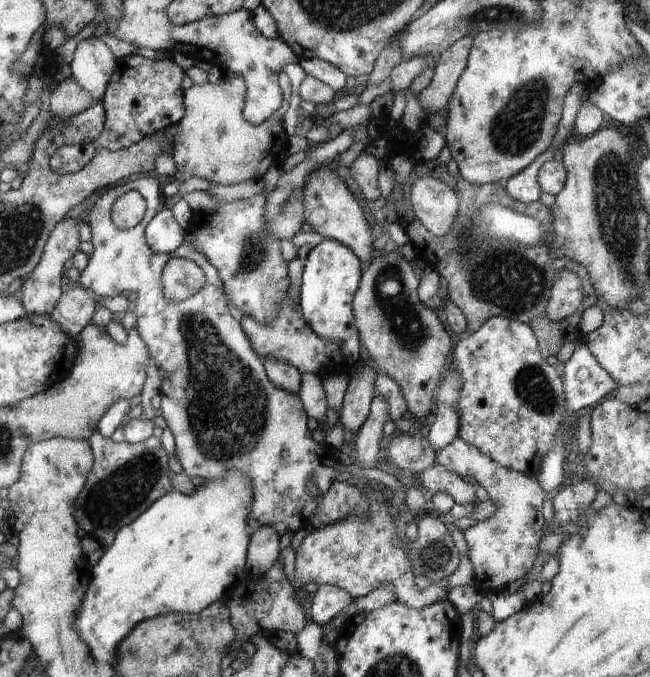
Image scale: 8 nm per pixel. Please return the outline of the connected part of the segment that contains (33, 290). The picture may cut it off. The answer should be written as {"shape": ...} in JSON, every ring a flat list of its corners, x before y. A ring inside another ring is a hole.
{"shape":[[85,215,74,217,73,219,61,220,50,233,47,243,45,244,41,261,34,267,34,270,23,280,22,289,22,306,28,315,49,315,55,307,55,304,62,296,60,282,62,275,66,274,66,260,70,260,80,244,78,234,78,224,85,219]]}

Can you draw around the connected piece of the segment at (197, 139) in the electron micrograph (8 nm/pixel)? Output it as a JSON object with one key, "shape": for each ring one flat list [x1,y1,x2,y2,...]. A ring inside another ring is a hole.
{"shape":[[279,73,283,96,280,108,261,125,250,124,243,115,246,83,237,78,224,78,221,83,193,84,183,91,185,115,179,122,181,133,175,139,171,156,177,170,207,178,216,184,240,184,246,180,263,178,268,167,287,157,287,138,283,116,288,110,292,87,288,75]]}

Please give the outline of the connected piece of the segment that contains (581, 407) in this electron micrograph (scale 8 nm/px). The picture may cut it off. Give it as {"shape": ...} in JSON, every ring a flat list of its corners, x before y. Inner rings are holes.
{"shape":[[578,342,563,369,563,389,569,413,580,414,591,409,600,398,620,388,598,364,586,344]]}

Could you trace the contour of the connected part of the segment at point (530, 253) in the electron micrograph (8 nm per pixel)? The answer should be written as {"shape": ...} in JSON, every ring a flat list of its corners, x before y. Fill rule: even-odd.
{"shape":[[424,160,421,164,413,166,412,172,403,184,401,188,403,206,402,210,397,208,397,212,399,211,408,223,405,231,417,256,423,258,439,276,446,278,448,298,467,317,466,334,474,334,486,320,492,317,514,319,527,324,533,330,540,354,546,358,552,354,556,355,568,340,573,341,580,338,578,323,584,311,598,303,598,298,589,272,580,263,570,259,551,257,544,242,538,241,532,246,524,246,511,240,501,242,499,238,491,237,485,228,481,227,481,206,494,203,542,220,548,231,552,231,551,210,540,201,524,204,520,200,514,200,505,189,506,182,507,180,500,180,500,182,489,182,485,185,473,185,471,182,465,181,460,174,458,177,452,177,447,168,438,160,434,160,432,163],[428,174,447,184,456,193,459,200,457,217,452,221,450,230,441,237,434,236,427,228,424,228,411,210,409,195,413,182],[562,269,571,270,579,276,584,297,580,308,571,317,554,322,547,318,545,304,549,299,554,277],[498,270,500,270,500,276,498,276]]}

